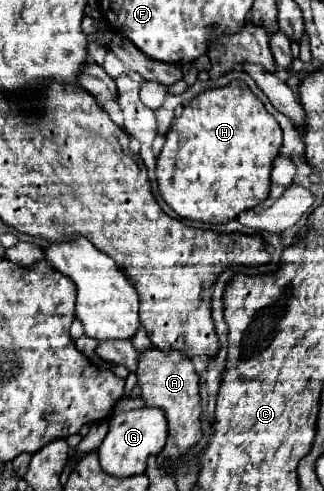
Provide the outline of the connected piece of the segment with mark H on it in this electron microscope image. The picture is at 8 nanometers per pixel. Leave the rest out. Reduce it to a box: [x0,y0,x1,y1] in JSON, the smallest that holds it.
[156,81,282,223]

